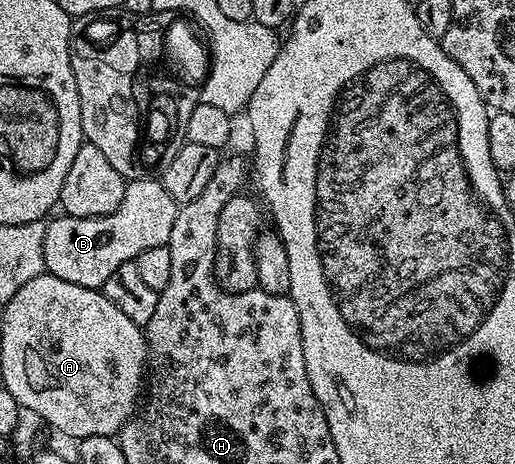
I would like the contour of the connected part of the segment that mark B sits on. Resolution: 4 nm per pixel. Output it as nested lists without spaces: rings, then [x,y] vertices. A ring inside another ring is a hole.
[[[134,178],[124,187],[122,204],[114,208],[106,216],[90,216],[89,218],[70,218],[67,216],[53,217],[46,228],[46,240],[42,244],[44,269],[47,273],[58,276],[58,280],[66,280],[70,284],[85,286],[91,290],[99,290],[104,281],[117,268],[127,262],[134,262],[142,252],[149,248],[158,248],[168,245],[170,232],[174,229],[174,220],[178,204],[166,192],[166,188],[156,178]]]

